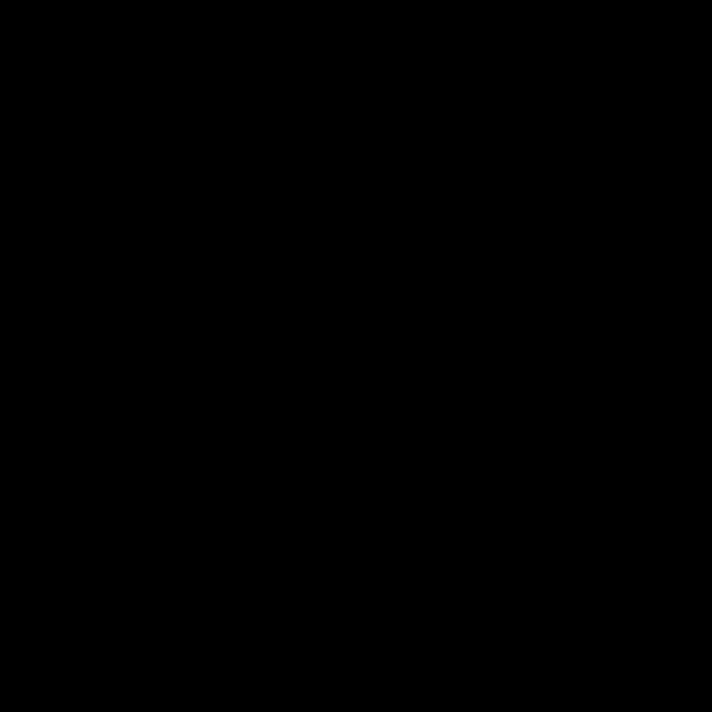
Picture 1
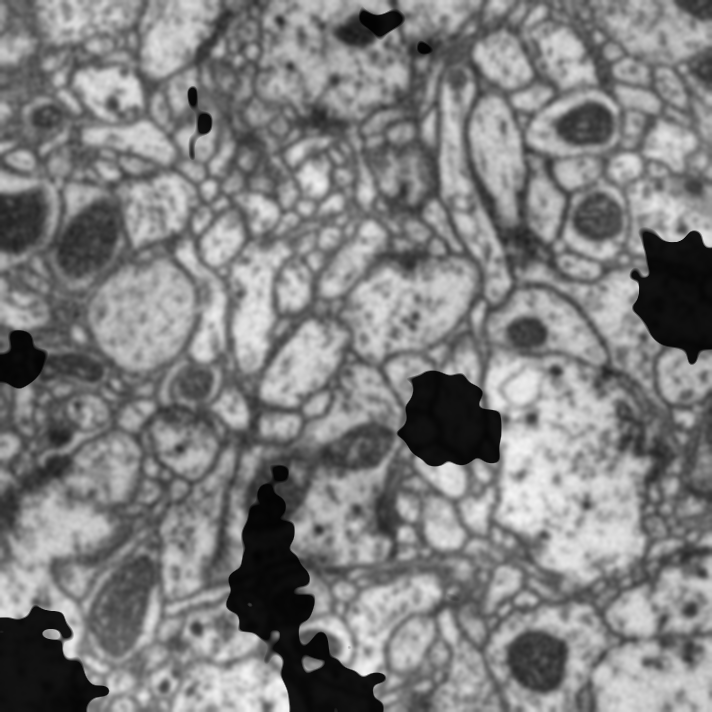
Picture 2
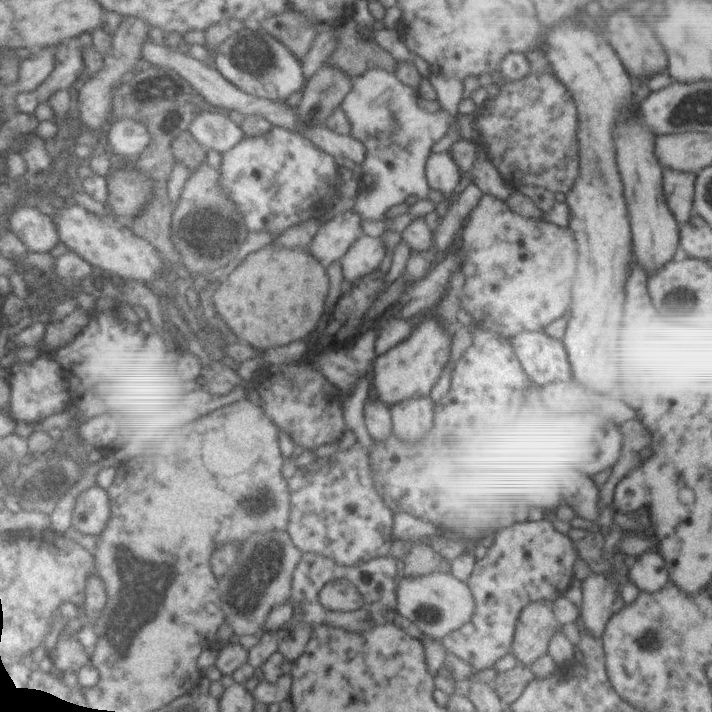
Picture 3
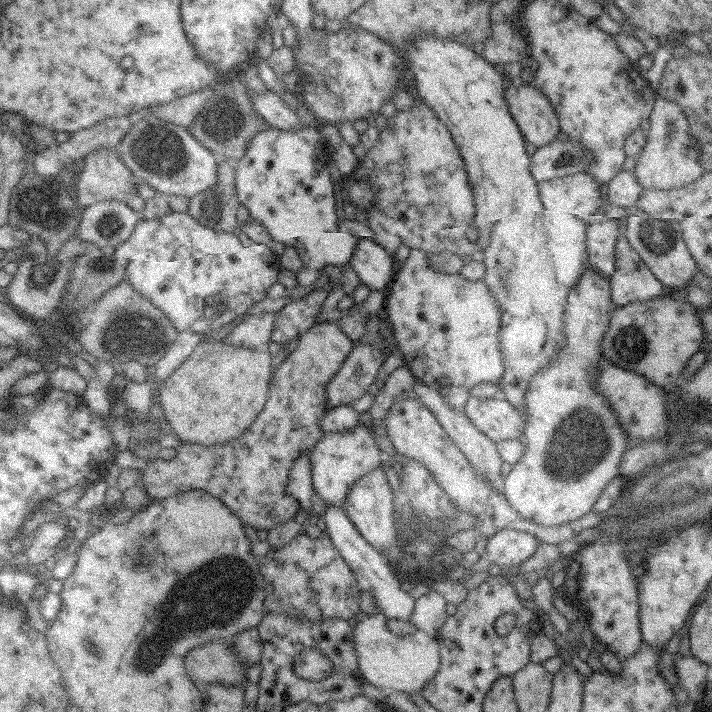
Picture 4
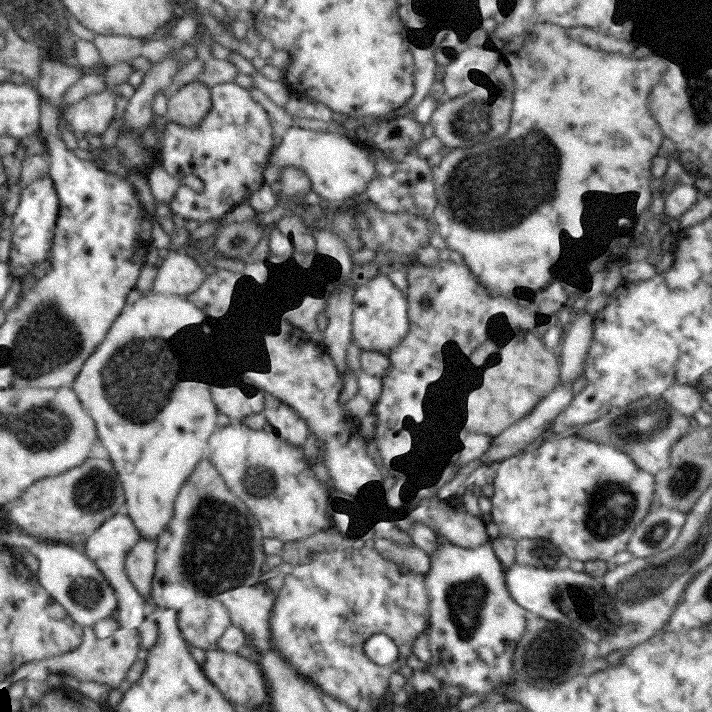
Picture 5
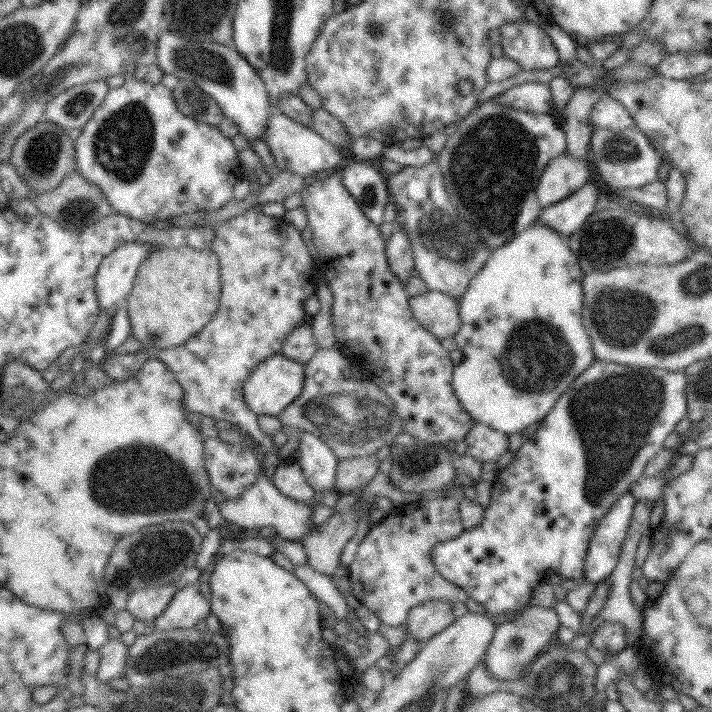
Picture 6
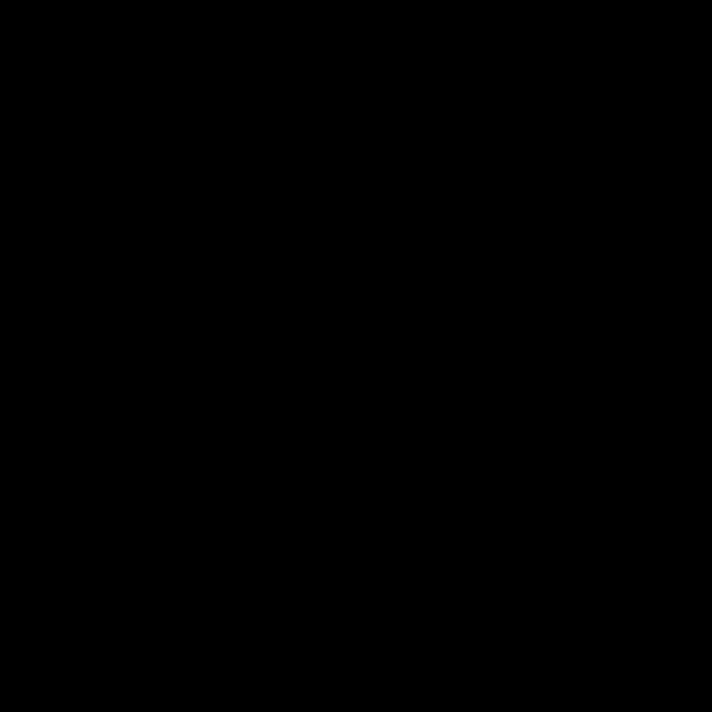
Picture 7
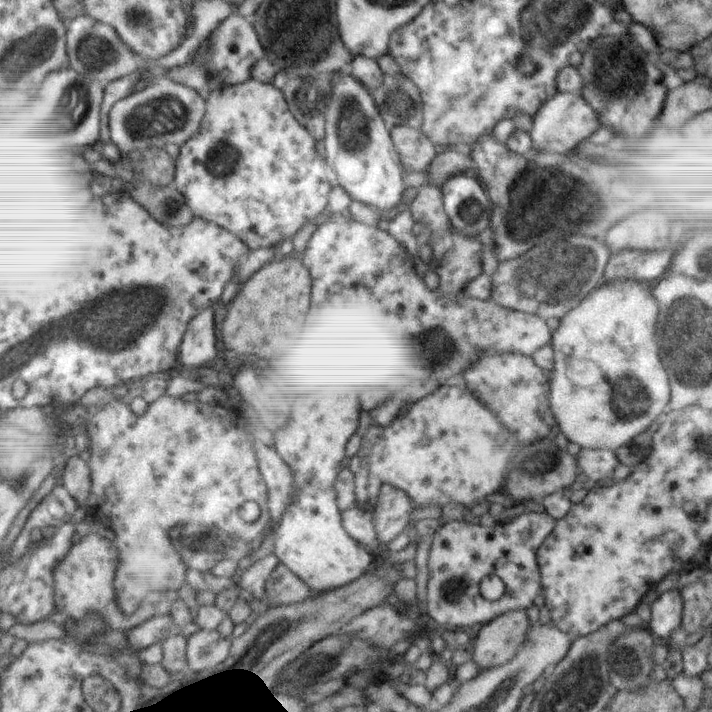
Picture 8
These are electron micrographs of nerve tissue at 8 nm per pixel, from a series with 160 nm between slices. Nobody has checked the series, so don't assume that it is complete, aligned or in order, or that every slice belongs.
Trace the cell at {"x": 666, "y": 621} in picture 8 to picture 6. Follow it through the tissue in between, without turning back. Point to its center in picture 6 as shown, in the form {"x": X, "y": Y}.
{"x": 603, "y": 555}

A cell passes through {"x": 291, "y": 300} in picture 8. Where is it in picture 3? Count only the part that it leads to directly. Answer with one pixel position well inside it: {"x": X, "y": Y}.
{"x": 276, "y": 296}

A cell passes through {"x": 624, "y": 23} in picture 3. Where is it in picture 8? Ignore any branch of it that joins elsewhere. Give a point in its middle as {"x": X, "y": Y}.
{"x": 628, "y": 89}

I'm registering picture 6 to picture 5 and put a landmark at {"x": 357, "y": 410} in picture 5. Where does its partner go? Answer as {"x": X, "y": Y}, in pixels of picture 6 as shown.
{"x": 321, "y": 282}

